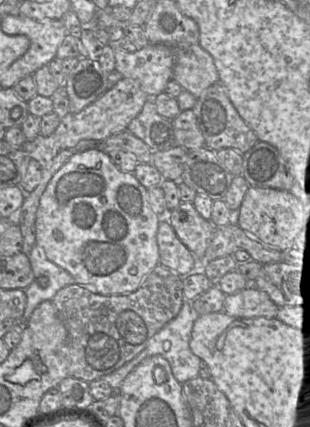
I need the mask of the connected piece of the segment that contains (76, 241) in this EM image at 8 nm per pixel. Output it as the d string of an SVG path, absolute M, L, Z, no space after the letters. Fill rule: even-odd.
M91 148L71 156L63 166L53 175L43 192L35 217L35 243L40 246L46 257L57 266L66 270L76 284L89 288L91 291L104 295L129 294L136 291L146 275L159 264L159 251L157 244L157 229L159 216L156 214L148 200L148 190L135 178L133 173L122 172L102 148Z

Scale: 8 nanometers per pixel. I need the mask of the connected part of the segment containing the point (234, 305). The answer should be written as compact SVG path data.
M250 283L244 289L226 295L224 309L228 315L237 317L276 317L279 306L268 294Z

